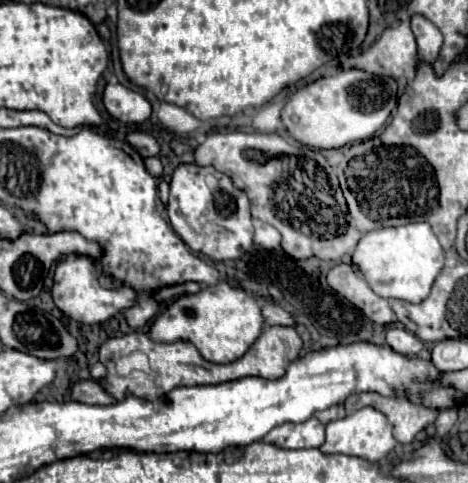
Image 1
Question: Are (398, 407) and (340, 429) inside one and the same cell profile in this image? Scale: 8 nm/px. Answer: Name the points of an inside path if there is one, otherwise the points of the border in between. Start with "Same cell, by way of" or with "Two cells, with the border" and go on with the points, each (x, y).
Two cells, with the border (346, 415), (354, 414), (357, 410), (361, 410), (361, 408), (376, 408), (393, 425), (393, 436), (399, 444)

